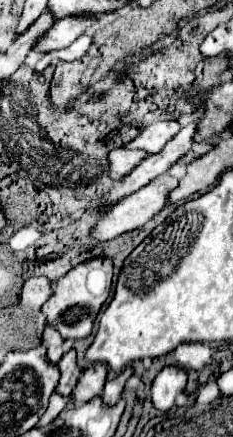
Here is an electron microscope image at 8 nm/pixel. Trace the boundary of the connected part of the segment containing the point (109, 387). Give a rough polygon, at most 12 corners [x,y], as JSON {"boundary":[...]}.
{"boundary":[[127,367],[114,379],[106,381],[102,401],[114,405],[120,399],[126,379],[133,375]]}

